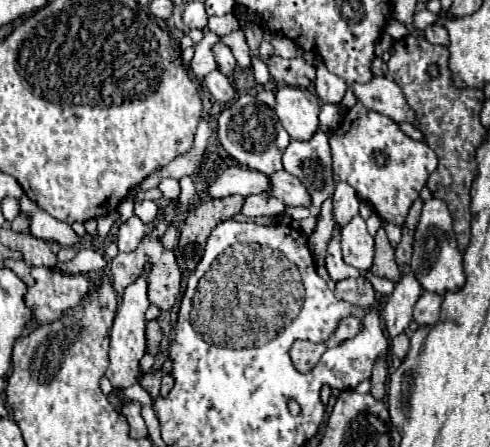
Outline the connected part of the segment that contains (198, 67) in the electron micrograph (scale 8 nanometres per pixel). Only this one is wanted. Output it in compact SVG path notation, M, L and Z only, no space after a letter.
M209 32L209 38L205 36L201 42L195 44L195 56L191 60L191 70L197 78L205 78L211 70L217 68L217 62L213 58L215 42L219 42L219 36L215 32Z

